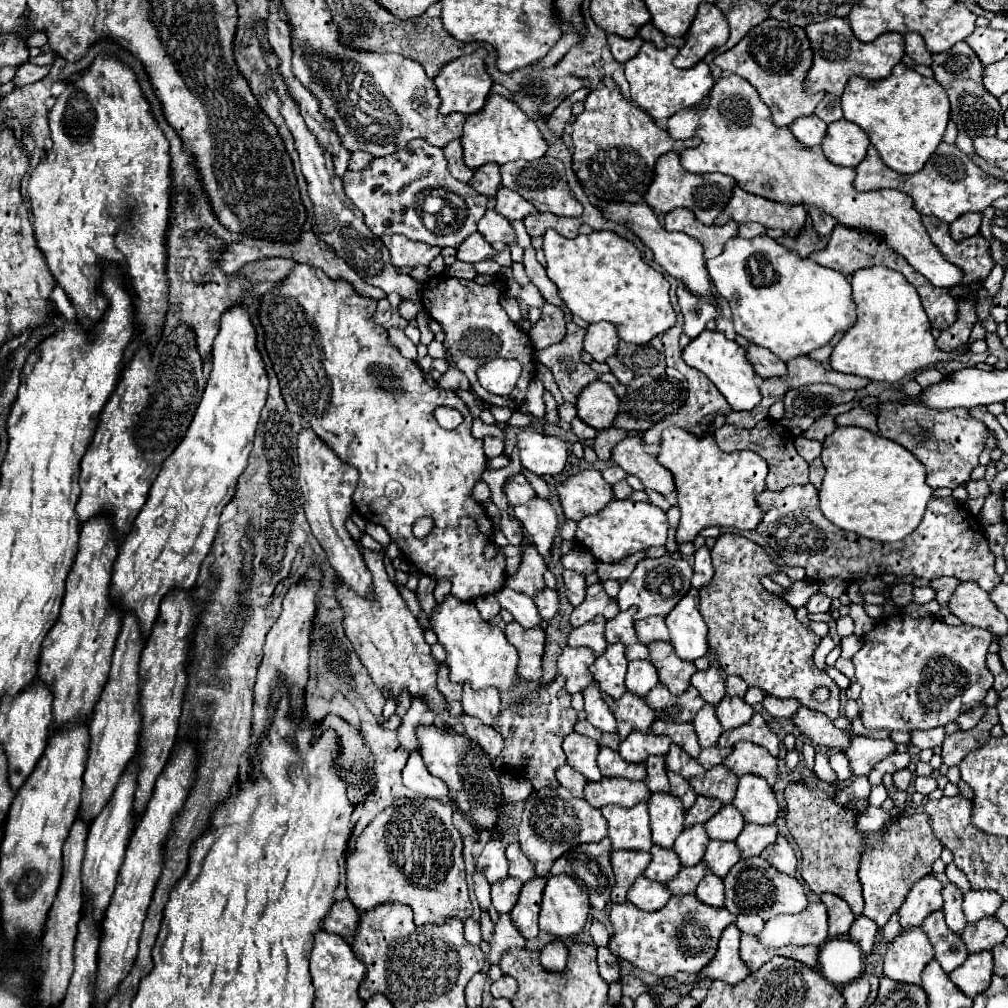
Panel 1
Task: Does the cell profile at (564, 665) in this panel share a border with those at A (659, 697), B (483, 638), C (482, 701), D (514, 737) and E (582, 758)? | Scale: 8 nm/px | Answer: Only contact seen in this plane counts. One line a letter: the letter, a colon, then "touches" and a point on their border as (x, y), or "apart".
A: apart
B: apart
C: apart
D: touches (563, 684)
E: apart

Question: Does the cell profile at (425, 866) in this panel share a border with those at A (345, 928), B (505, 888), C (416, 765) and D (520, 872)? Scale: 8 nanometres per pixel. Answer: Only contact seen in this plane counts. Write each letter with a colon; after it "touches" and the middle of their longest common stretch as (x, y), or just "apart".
A: touches (353, 905)
B: apart
C: touches (428, 797)
D: apart

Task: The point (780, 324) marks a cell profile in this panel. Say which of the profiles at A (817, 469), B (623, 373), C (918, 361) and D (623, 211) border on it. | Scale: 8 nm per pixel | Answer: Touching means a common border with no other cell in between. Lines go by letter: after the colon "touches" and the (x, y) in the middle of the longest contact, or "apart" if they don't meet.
A: apart
B: apart
C: touches (854, 307)
D: touches (708, 273)

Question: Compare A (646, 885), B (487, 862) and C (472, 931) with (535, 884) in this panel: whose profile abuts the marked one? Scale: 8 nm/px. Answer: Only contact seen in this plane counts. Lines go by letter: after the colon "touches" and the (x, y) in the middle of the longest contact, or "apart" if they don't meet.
A: apart
B: apart
C: apart

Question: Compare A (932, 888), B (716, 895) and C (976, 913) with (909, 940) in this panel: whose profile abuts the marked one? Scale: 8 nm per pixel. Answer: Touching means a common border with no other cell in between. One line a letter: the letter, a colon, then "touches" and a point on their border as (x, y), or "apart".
A: touches (909, 929)
B: apart
C: apart

